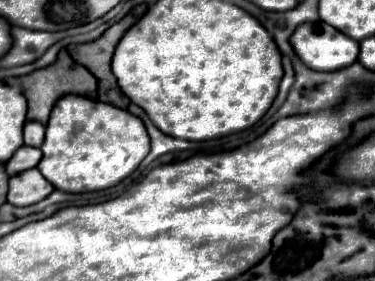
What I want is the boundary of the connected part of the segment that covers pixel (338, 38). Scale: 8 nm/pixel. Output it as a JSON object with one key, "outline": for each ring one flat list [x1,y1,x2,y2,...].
{"outline":[[324,21,302,23,290,37,300,61,316,71,338,71,358,57,358,41,342,35]]}

